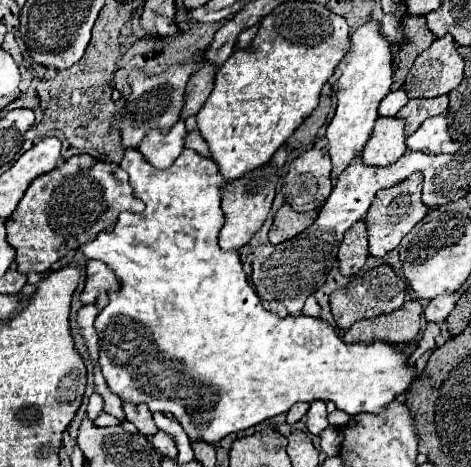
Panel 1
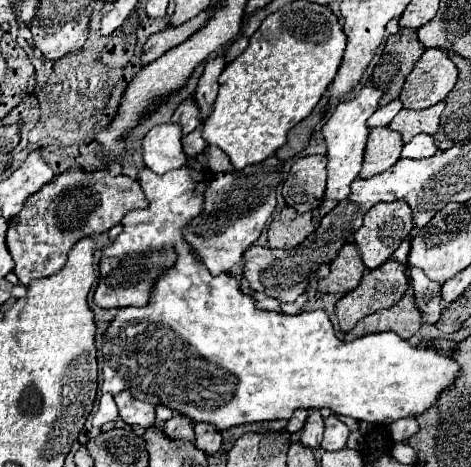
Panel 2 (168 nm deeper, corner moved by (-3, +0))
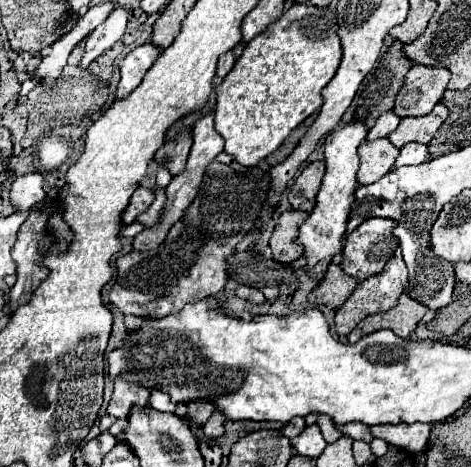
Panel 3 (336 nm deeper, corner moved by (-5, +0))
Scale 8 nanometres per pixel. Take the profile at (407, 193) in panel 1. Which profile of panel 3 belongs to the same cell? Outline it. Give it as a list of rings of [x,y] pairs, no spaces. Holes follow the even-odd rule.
[[[366,219],[346,237],[342,269],[360,281],[378,275],[398,249],[398,239],[392,235],[396,227],[392,219]]]

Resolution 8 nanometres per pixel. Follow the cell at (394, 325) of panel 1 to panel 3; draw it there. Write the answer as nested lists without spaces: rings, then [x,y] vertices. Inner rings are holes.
[[[406,293],[400,297],[398,305],[384,311],[384,313],[374,313],[370,317],[366,317],[364,321],[360,321],[356,325],[356,329],[348,335],[348,343],[356,343],[358,339],[362,339],[364,335],[370,335],[378,329],[392,329],[396,335],[400,337],[408,337],[410,333],[416,331],[420,319],[424,317],[428,309],[424,305],[420,305],[418,301],[410,299]]]

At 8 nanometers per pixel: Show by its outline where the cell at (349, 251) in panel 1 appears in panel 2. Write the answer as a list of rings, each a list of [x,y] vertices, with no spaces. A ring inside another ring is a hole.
[[[346,243],[330,265],[328,277],[318,281],[320,293],[348,293],[358,287],[364,275],[364,263],[354,243]]]

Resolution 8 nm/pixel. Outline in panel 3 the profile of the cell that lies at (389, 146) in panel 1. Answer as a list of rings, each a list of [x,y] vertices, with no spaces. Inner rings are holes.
[[[382,137],[374,141],[362,141],[362,145],[358,147],[358,155],[360,155],[358,183],[370,185],[394,167],[394,161],[400,155],[400,149],[394,147],[386,137]]]

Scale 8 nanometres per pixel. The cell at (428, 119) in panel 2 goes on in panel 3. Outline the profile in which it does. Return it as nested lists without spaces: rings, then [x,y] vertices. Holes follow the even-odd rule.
[[[438,103],[428,115],[424,117],[402,117],[400,125],[390,133],[390,141],[400,149],[410,141],[418,141],[428,145],[430,139],[436,135],[440,123],[448,117],[448,109]]]

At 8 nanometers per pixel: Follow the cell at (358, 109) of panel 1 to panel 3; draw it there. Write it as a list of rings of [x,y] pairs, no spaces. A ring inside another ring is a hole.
[[[358,119],[346,121],[342,129],[334,129],[326,135],[324,141],[326,175],[322,179],[322,187],[316,197],[316,207],[310,213],[310,217],[300,225],[300,233],[298,233],[298,241],[304,245],[306,267],[314,267],[318,261],[322,261],[326,267],[332,261],[332,257],[342,249],[342,235],[346,231],[350,203],[354,201],[354,193],[358,189],[358,181],[356,181],[356,171],[360,163],[358,145],[366,139],[366,135],[368,129]]]

